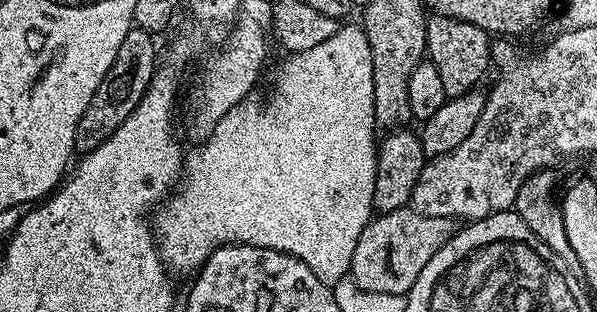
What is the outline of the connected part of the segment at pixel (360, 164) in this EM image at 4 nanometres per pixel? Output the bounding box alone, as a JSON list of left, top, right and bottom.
[154,25,378,287]

